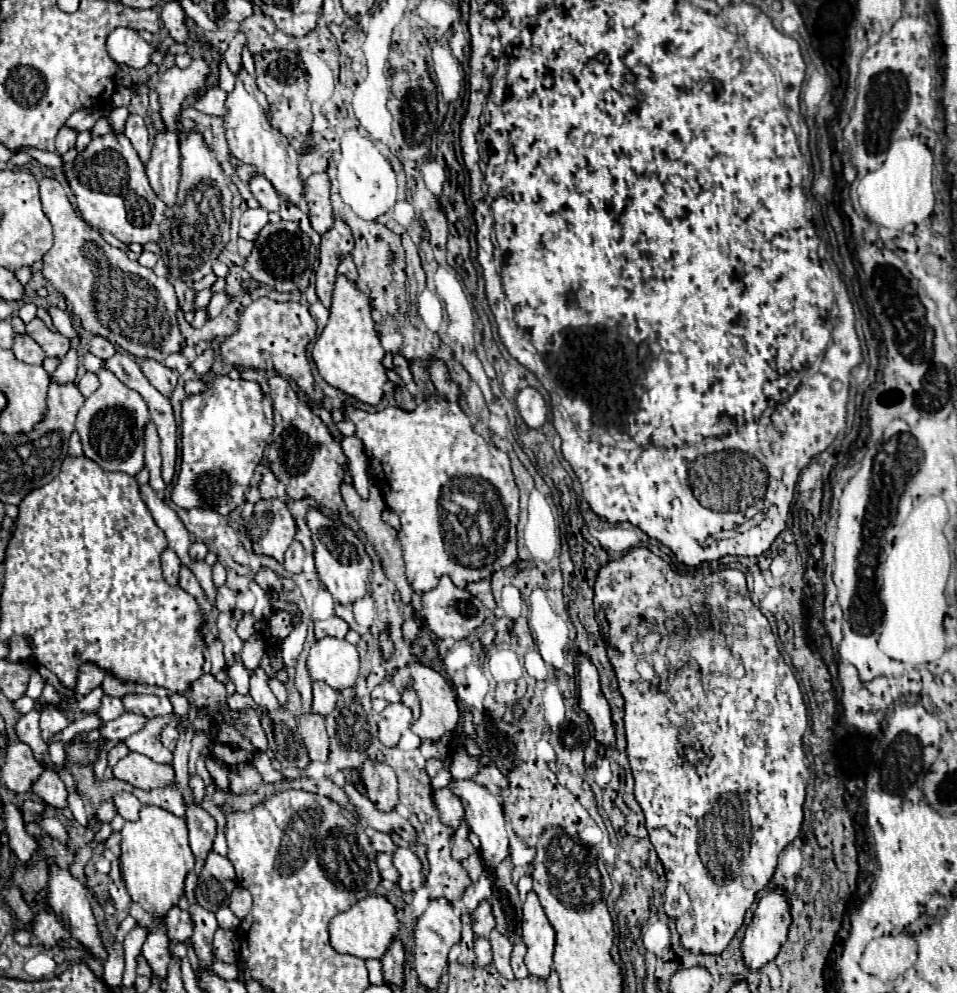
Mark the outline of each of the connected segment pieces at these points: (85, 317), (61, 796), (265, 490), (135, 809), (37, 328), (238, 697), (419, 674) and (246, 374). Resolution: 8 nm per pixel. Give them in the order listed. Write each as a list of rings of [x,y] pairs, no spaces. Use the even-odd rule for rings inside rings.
[[[56,178],[40,180],[40,200],[56,234],[54,246],[42,258],[42,274],[72,306],[72,312],[74,316],[80,318],[82,328],[90,334],[104,336],[106,340],[110,340],[112,344],[120,346],[122,350],[130,352],[136,358],[152,358],[156,362],[164,362],[168,354],[180,352],[184,348],[184,338],[180,334],[180,326],[176,320],[178,298],[172,284],[164,276],[156,276],[154,270],[144,268],[138,262],[130,260],[126,252],[110,246],[92,226],[88,226],[80,218],[80,214],[76,214],[62,184]]]
[[[44,770],[42,776],[36,780],[34,788],[32,788],[48,806],[54,808],[66,808],[68,802],[68,794],[64,788],[64,782],[60,780],[60,776],[54,770]]]
[[[264,470],[262,480],[260,480],[260,496],[262,496],[264,500],[266,500],[266,498],[274,498],[274,496],[278,496],[276,486],[278,486],[278,480],[272,476],[270,470]]]
[[[118,792],[114,796],[114,804],[118,808],[118,814],[124,820],[138,820],[138,812],[140,812],[142,804],[140,804],[140,800],[136,796],[132,796],[130,792]]]
[[[40,318],[26,324],[26,334],[42,346],[48,358],[62,358],[70,350],[70,340],[58,332],[50,332]]]
[[[230,694],[230,696],[226,698],[226,702],[228,702],[228,706],[230,706],[232,710],[236,710],[236,708],[244,708],[244,710],[248,710],[248,708],[252,706],[250,696],[242,696],[242,694]]]
[[[422,664],[418,668],[414,668],[414,674],[410,678],[410,688],[416,690],[416,694],[420,698],[420,708],[422,708],[420,718],[412,724],[414,734],[418,734],[422,740],[434,740],[436,742],[448,730],[456,728],[458,718],[460,718],[460,712],[458,712],[458,706],[456,706],[456,694],[450,688],[450,684],[436,670],[422,666]]]
[[[251,368],[243,370],[240,372],[240,377],[244,380],[258,382],[264,394],[269,394],[268,392],[270,392],[270,388],[268,385],[268,379],[260,374],[257,370]]]

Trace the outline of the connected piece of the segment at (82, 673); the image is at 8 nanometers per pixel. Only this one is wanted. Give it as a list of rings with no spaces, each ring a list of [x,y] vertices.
[[[90,662],[78,666],[78,682],[76,682],[74,692],[80,694],[80,696],[92,692],[96,686],[102,684],[104,674],[106,674],[106,672],[104,672],[102,668],[98,668],[96,664],[90,664]]]

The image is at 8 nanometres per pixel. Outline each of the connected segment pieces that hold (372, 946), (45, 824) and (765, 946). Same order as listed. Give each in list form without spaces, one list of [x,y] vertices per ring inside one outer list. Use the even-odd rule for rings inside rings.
[[[368,896],[360,904],[354,904],[350,910],[340,912],[330,920],[330,940],[336,952],[352,954],[358,958],[382,958],[390,942],[398,934],[398,918],[394,906],[384,896]]]
[[[42,816],[40,826],[42,826],[52,838],[56,838],[60,844],[68,844],[68,842],[70,842],[70,836],[68,836],[66,828],[64,828],[56,818],[46,818],[46,816]]]
[[[774,888],[774,890],[768,890],[760,902],[758,902],[758,908],[754,912],[754,918],[752,918],[752,924],[748,926],[746,930],[746,936],[742,940],[742,954],[744,954],[744,962],[750,966],[750,968],[762,968],[768,960],[774,960],[776,954],[780,952],[782,944],[786,942],[786,936],[788,936],[788,928],[792,924],[792,916],[790,916],[790,904],[788,904],[788,898],[786,898],[786,890],[782,888]]]

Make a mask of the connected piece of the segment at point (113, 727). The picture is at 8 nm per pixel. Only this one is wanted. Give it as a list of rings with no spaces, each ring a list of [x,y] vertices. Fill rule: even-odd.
[[[124,712],[120,718],[116,720],[110,720],[110,722],[104,722],[100,726],[100,738],[102,740],[126,740],[132,732],[138,732],[148,720],[142,718],[142,716],[136,716],[136,714],[130,714],[130,712]]]

